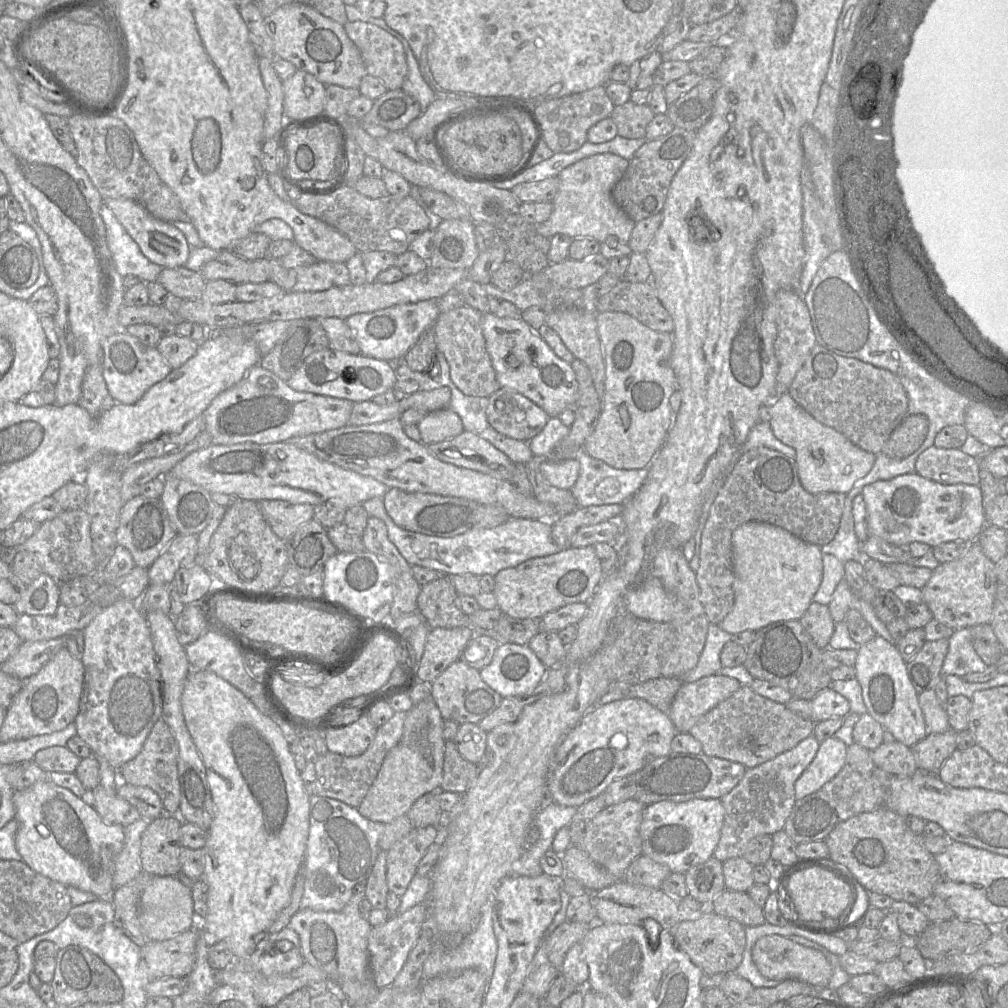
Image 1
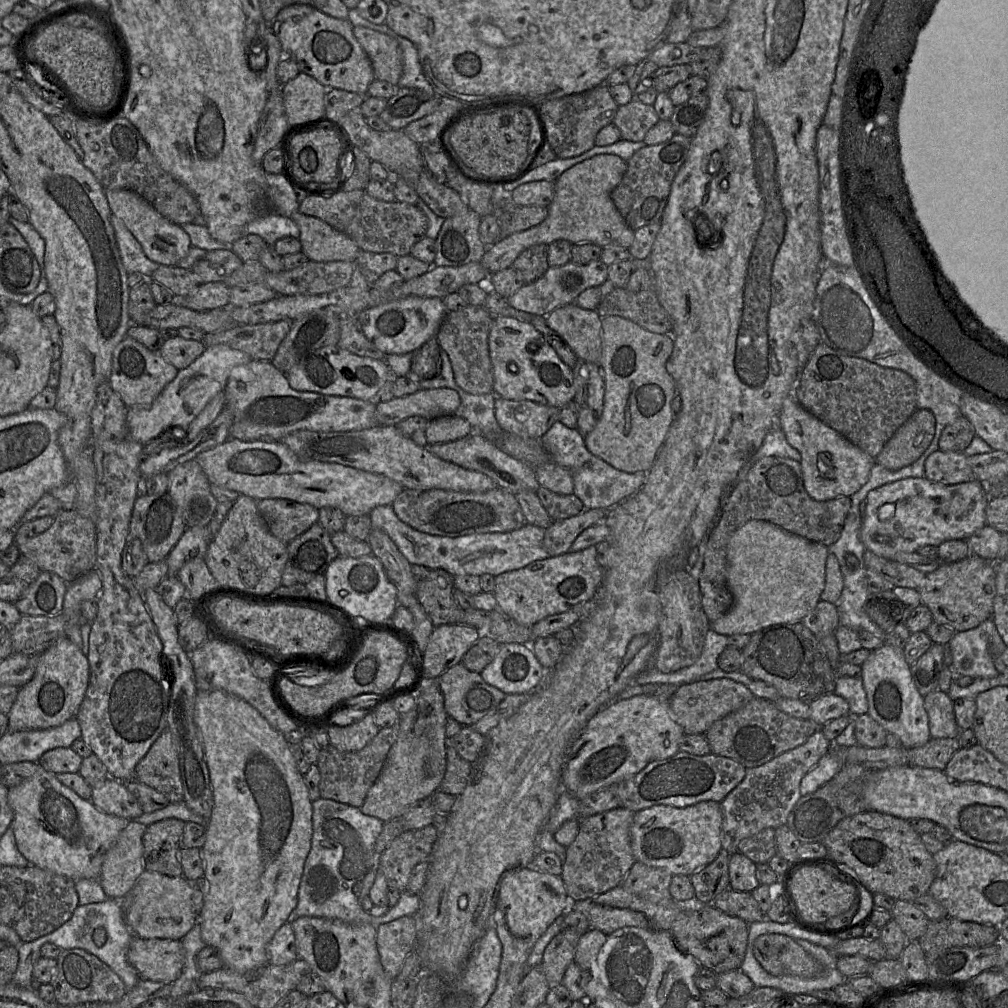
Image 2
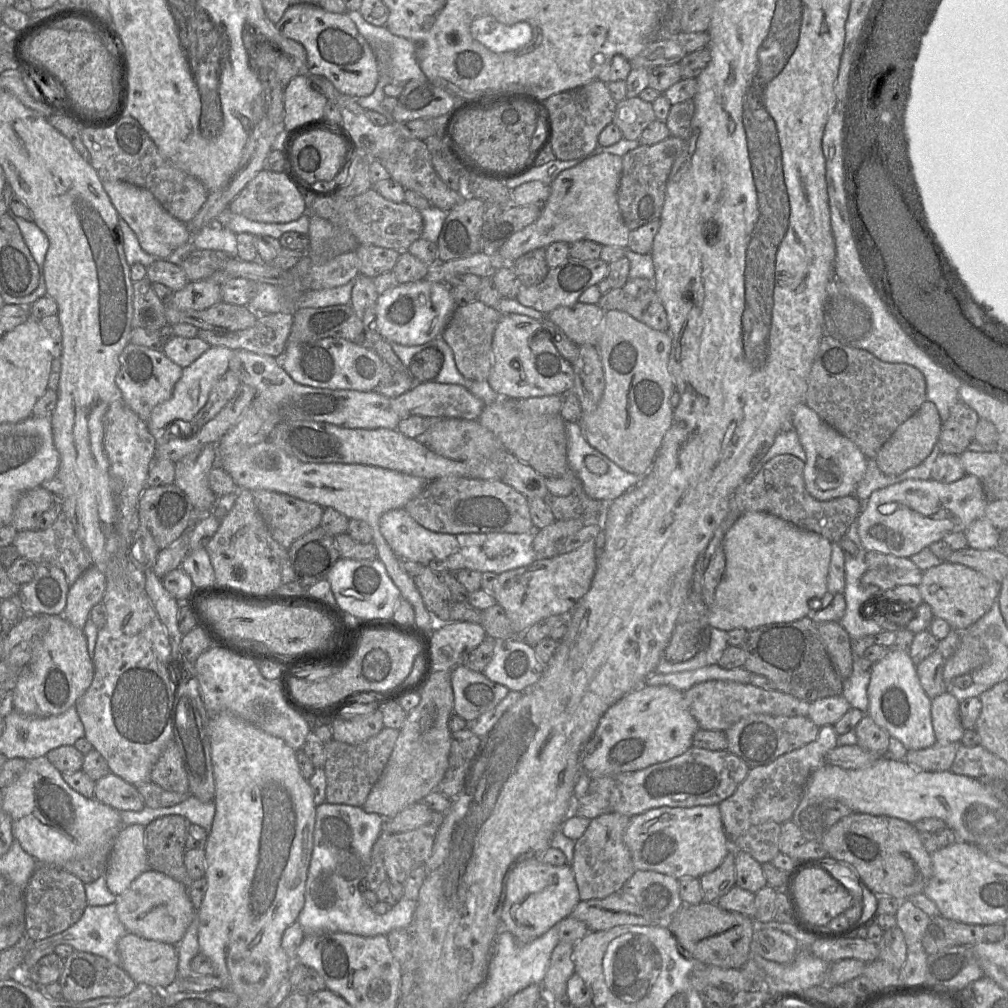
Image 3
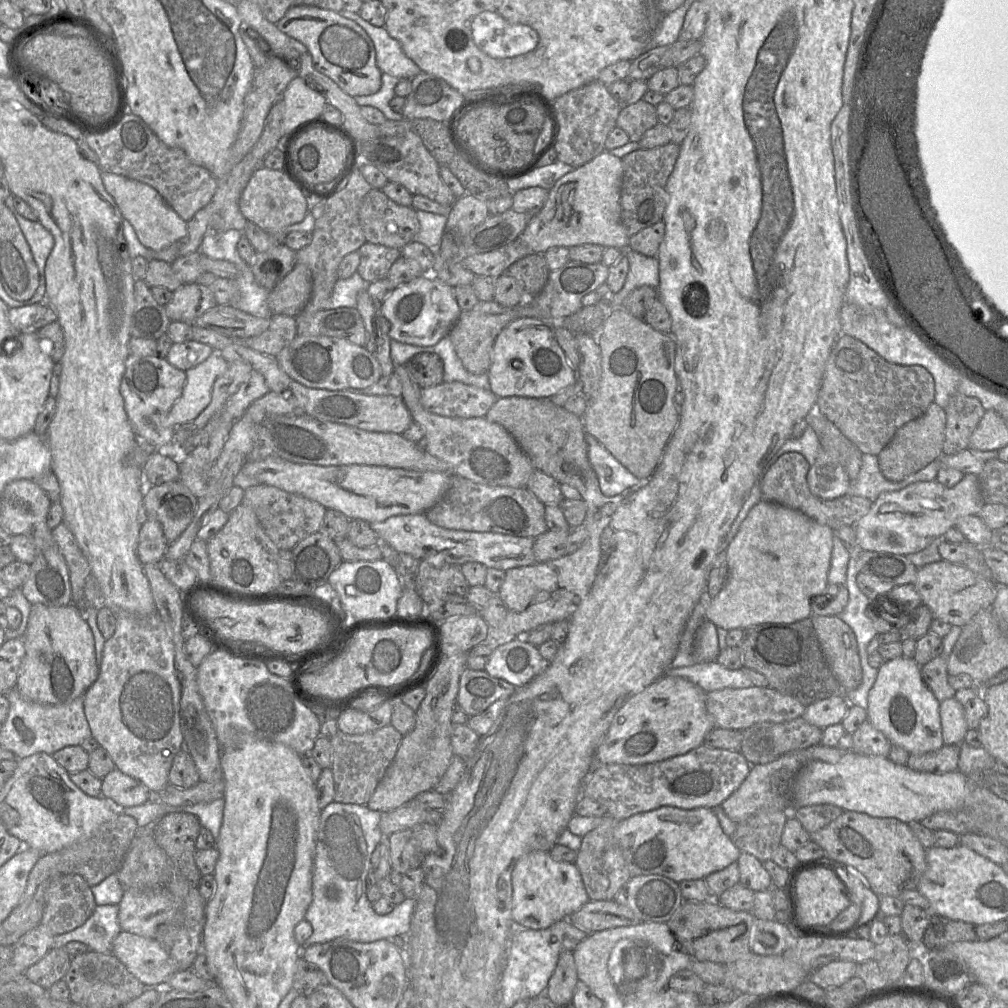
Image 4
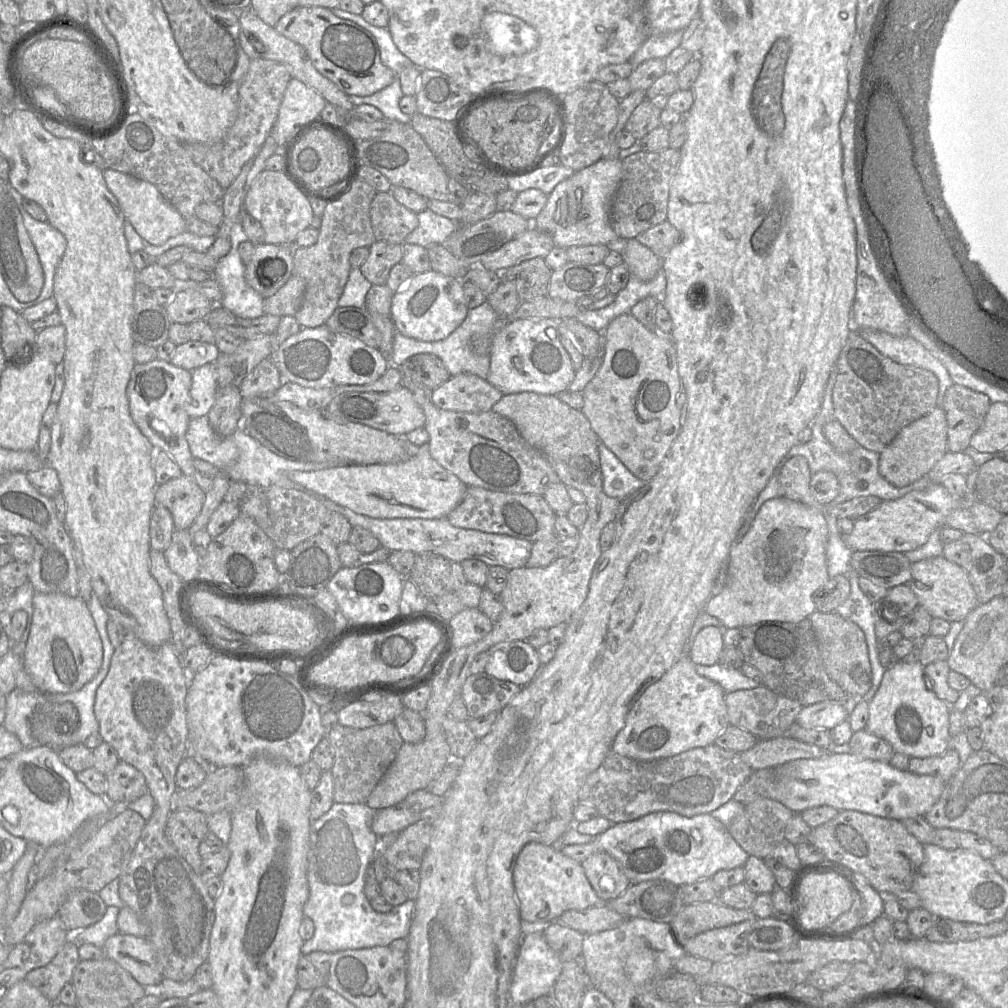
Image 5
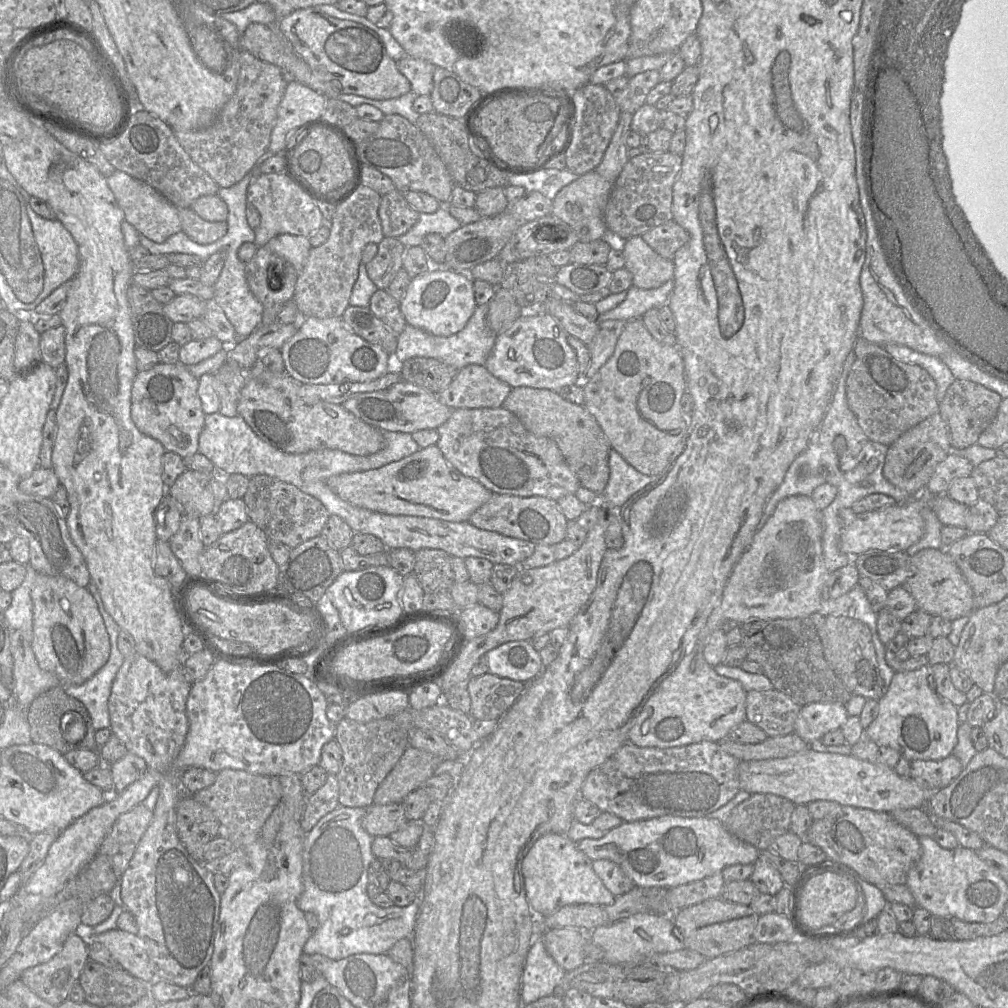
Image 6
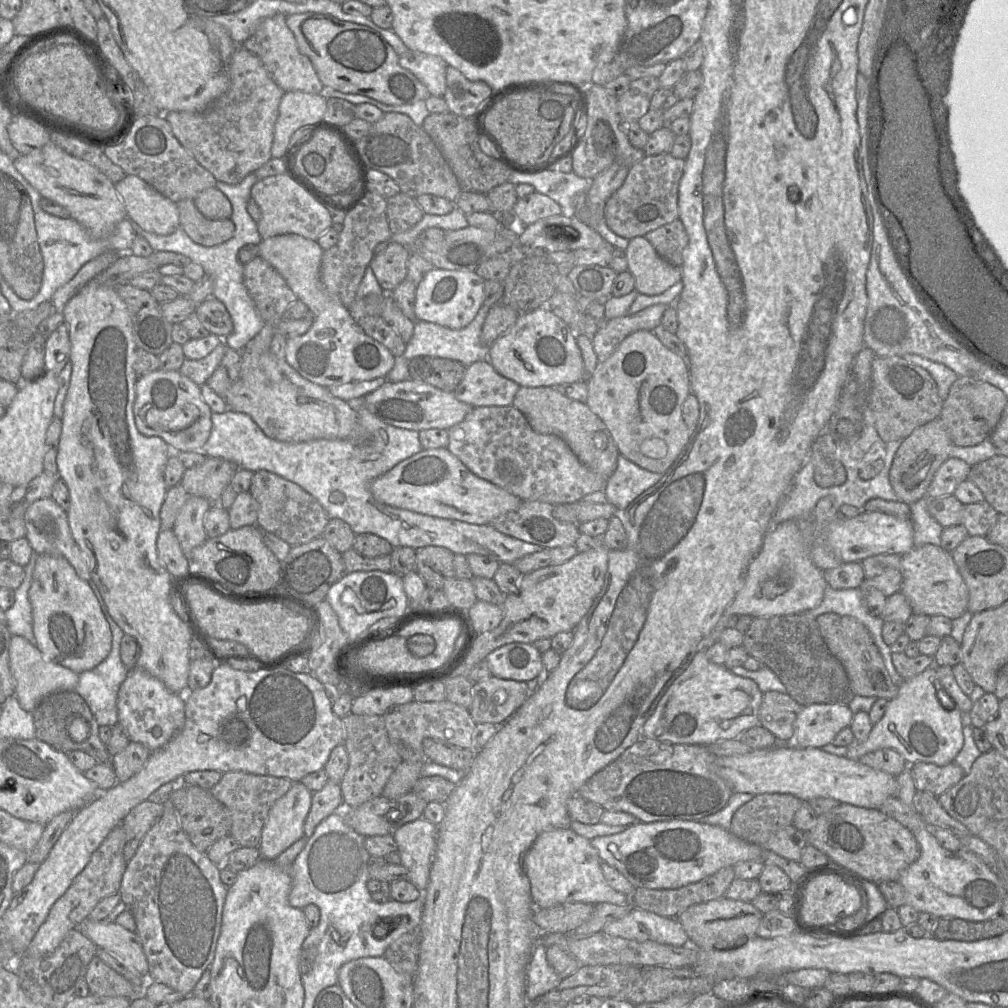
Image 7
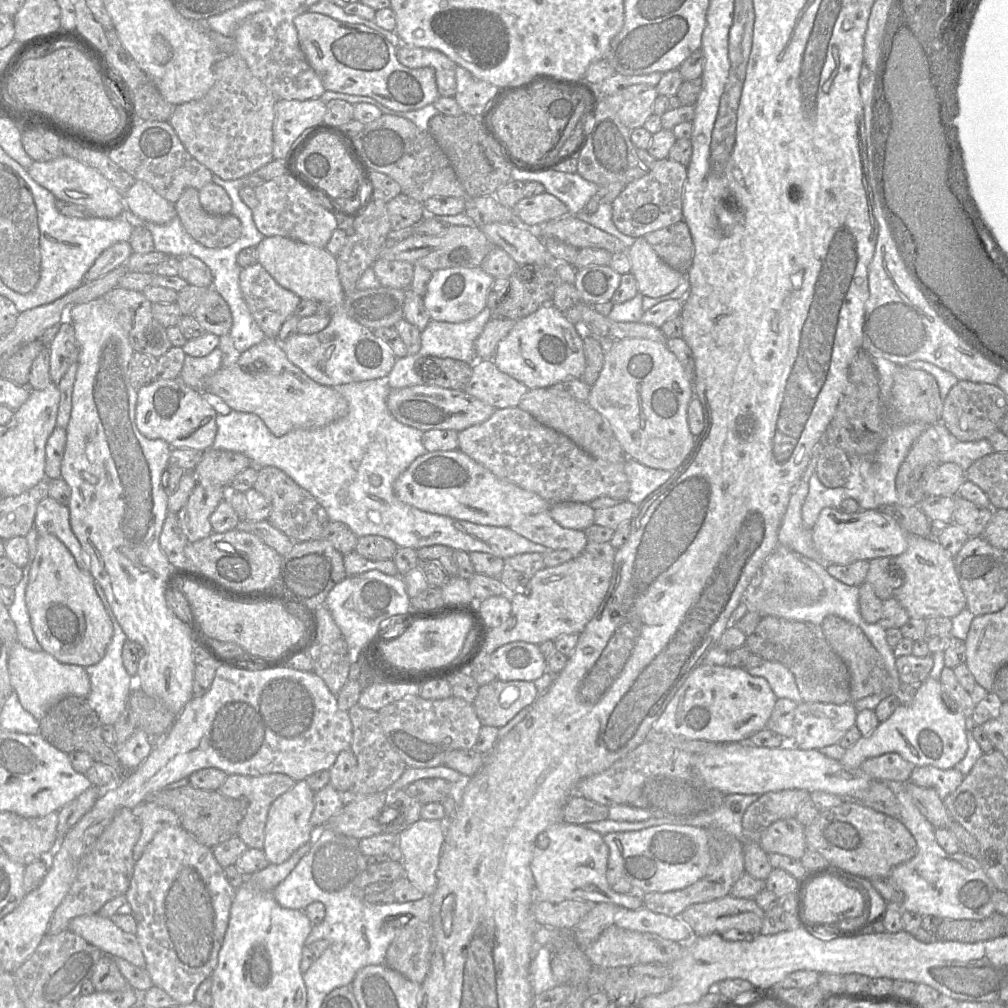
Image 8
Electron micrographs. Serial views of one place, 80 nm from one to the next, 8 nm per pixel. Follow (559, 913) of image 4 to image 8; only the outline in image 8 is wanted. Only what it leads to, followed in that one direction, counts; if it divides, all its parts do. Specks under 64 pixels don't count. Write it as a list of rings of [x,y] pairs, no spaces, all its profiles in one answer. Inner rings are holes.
[[[559,822],[540,833],[534,845],[531,871],[534,878],[535,900],[559,902],[582,900],[589,904],[611,903],[620,909],[643,907],[640,893],[622,894],[610,888],[606,879],[609,848],[603,835],[584,825]]]

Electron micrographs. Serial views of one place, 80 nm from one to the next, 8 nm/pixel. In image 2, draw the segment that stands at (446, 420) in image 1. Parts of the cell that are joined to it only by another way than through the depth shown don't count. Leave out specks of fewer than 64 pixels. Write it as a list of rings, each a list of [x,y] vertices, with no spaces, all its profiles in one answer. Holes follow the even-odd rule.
[[[450,415],[431,420],[424,432],[428,444],[437,445],[464,438],[474,430],[462,417]]]

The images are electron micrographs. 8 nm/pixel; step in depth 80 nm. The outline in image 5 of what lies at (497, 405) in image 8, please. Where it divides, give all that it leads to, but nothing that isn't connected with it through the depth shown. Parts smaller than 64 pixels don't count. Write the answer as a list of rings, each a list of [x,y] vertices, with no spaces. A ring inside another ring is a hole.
[[[467,373],[451,377],[443,385],[429,392],[430,400],[436,407],[465,413],[492,411],[502,396],[487,380]]]

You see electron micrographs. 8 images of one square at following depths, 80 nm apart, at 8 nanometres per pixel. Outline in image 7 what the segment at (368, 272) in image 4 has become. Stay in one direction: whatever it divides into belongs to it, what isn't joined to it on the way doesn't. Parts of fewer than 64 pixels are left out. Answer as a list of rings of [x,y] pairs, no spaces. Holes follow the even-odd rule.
[[[390,240],[383,252],[373,257],[369,267],[384,292],[391,293],[407,279],[409,256],[409,248]]]

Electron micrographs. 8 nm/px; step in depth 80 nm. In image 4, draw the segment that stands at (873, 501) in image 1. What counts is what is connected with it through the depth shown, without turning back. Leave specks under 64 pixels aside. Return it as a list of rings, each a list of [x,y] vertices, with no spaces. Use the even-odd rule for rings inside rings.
[[[965,474],[954,487],[948,488],[940,482],[914,482],[897,491],[881,493],[872,503],[869,512],[854,525],[856,542],[860,549],[873,552],[888,552],[899,555],[917,553],[926,548],[933,540],[941,538],[956,521],[967,515],[978,515],[984,505],[978,476]]]

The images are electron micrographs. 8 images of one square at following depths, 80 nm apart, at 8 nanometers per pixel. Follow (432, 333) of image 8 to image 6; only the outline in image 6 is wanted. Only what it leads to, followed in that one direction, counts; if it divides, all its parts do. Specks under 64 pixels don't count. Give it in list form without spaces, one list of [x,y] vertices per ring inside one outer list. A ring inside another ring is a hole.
[[[488,304],[477,306],[464,329],[449,337],[434,336],[407,325],[398,336],[398,345],[394,354],[401,362],[414,357],[434,358],[458,370],[462,370],[469,365],[485,366],[497,337],[497,334],[488,327],[488,312]]]

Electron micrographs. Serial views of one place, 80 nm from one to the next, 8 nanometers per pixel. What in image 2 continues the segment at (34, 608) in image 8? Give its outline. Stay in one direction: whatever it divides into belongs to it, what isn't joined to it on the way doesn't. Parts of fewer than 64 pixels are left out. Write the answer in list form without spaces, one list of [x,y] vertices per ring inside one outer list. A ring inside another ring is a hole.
[[[66,636],[59,637],[39,655],[33,678],[19,688],[7,715],[9,730],[48,729],[74,718],[85,696],[89,677],[89,662],[81,647],[72,643]]]

